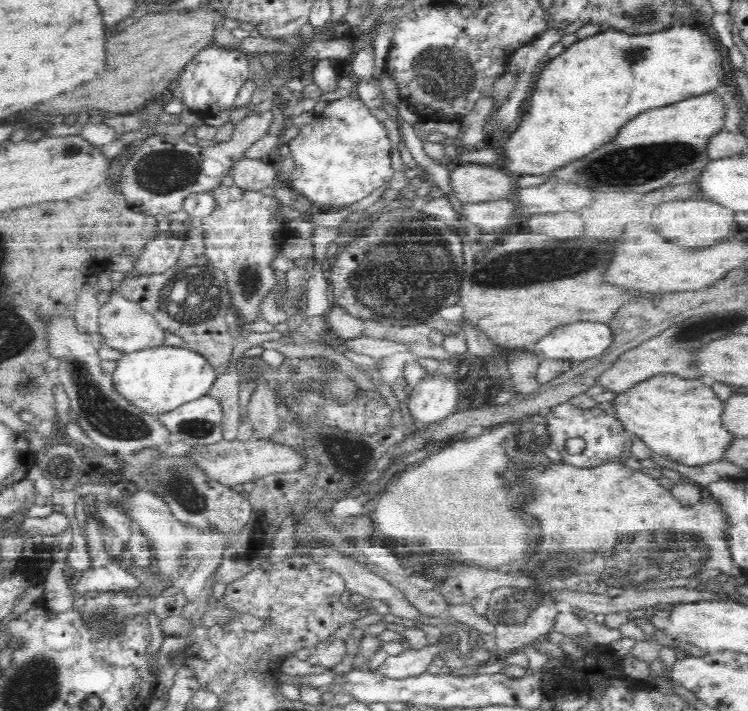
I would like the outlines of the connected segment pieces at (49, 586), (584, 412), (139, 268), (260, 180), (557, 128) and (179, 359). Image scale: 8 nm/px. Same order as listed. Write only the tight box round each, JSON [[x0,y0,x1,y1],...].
[[44,549,74,610],[542,401,632,467],[134,234,184,274],[230,157,277,191],[501,25,731,176],[113,343,217,414]]

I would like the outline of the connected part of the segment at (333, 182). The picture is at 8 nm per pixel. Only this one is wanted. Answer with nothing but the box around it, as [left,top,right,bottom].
[288,95,396,207]

